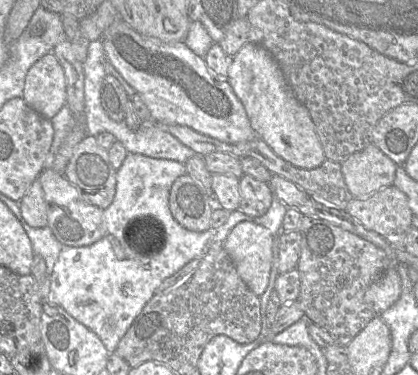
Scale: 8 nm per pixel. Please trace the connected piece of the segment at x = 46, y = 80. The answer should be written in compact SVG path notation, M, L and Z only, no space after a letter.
M53 52L41 57L29 69L25 78L23 99L49 120L66 104L65 73Z

